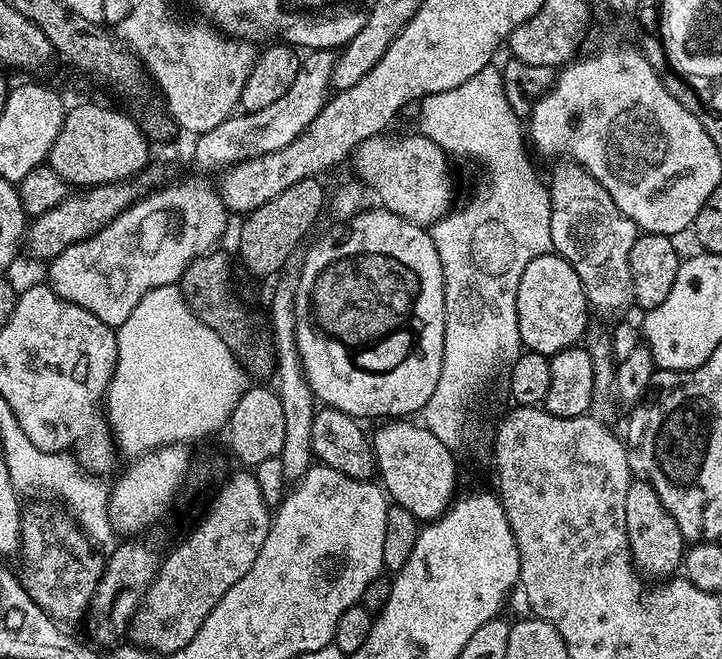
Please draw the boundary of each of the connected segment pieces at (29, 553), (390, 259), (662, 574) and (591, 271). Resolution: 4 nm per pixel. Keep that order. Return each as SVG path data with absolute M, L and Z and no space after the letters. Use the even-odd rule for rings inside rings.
M32 502L32 504L23 509L22 519L20 521L20 551L18 553L18 560L21 560L24 563L24 569L19 569L18 575L20 577L20 584L27 590L30 594L30 598L34 598L34 602L41 608L43 612L47 614L47 616L51 616L53 620L59 622L64 626L72 626L68 624L72 624L75 620L83 621L85 617L88 615L88 607L92 604L92 599L94 598L94 590L98 586L98 582L100 581L101 574L104 573L104 562L105 557L103 555L99 556L98 553L95 552L93 541L89 540L87 536L84 535L83 531L67 515L63 516L60 512L55 512L52 508L47 508L44 504L36 504L40 502Z
M381 206L361 210L351 220L332 226L321 240L308 248L304 261L298 264L296 282L296 345L304 376L310 382L312 392L321 405L337 408L357 418L384 416L380 418L408 418L416 412L423 413L434 386L438 386L438 374L442 374L442 350L444 349L444 279L442 262L438 262L438 250L434 250L431 231L398 214L390 213Z
M643 478L633 479L626 490L626 534L632 551L633 565L645 577L668 578L675 573L672 572L675 568L677 571L681 567L686 551L682 530L678 530L678 522L670 518L666 506L662 506L654 486Z
M567 158L552 172L550 238L552 252L570 266L584 287L589 305L600 312L616 312L633 303L630 250L638 235L636 223L610 198L608 191L580 164Z

